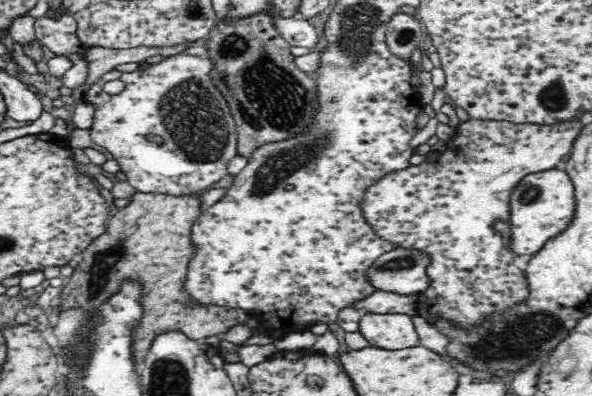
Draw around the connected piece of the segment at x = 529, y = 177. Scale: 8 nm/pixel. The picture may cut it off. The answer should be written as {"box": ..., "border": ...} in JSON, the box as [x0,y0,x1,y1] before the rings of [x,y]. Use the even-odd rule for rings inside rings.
{"box":[509,165,575,254],"border":[[[561,165],[527,174],[509,197],[512,231],[509,249],[514,254],[536,254],[550,239],[562,234],[574,218],[575,188],[570,175]]]}

